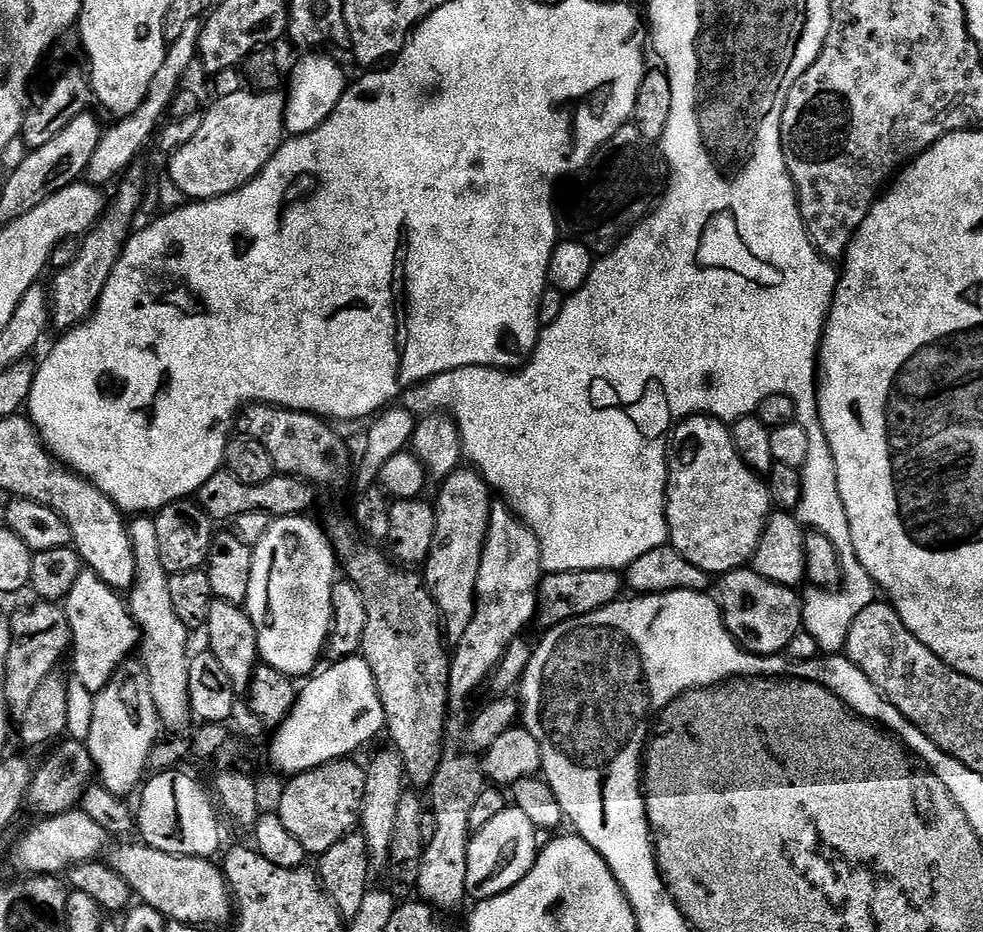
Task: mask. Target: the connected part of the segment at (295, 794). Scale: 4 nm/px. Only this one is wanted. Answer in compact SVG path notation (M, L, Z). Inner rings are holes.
M345 758L343 760L331 760L329 764L323 764L312 768L309 772L295 773L285 783L282 802L278 814L292 834L297 836L309 853L317 852L323 854L328 851L334 842L338 842L343 836L349 835L354 826L361 823L361 812L364 809L366 794L367 774L365 765L355 764L355 759Z

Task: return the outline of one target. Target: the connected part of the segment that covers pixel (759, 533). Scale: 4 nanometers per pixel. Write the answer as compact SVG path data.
M709 414L687 417L682 427L688 435L688 445L680 456L680 469L674 472L674 504L680 507L680 520L692 527L696 535L696 548L704 556L712 559L716 568L735 570L749 563L756 555L758 546L768 529L768 521L774 512L772 489L764 485L761 477L748 462L744 461L736 449L733 429Z

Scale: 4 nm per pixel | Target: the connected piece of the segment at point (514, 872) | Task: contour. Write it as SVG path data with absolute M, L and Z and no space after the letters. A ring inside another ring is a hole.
M509 806L498 814L498 818L490 818L486 826L482 826L471 837L468 845L468 892L484 892L485 897L495 896L498 892L505 892L512 888L536 864L538 843L536 836L538 829L532 824L527 814L520 808Z

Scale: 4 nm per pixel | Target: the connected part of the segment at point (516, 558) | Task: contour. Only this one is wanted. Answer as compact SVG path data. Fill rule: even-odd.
M493 515L492 523L488 525L480 577L476 583L480 605L451 657L449 701L453 709L462 707L475 694L476 688L489 683L508 647L523 633L520 631L538 616L540 586L546 572L544 560L540 557L542 540L519 515L511 515Z

